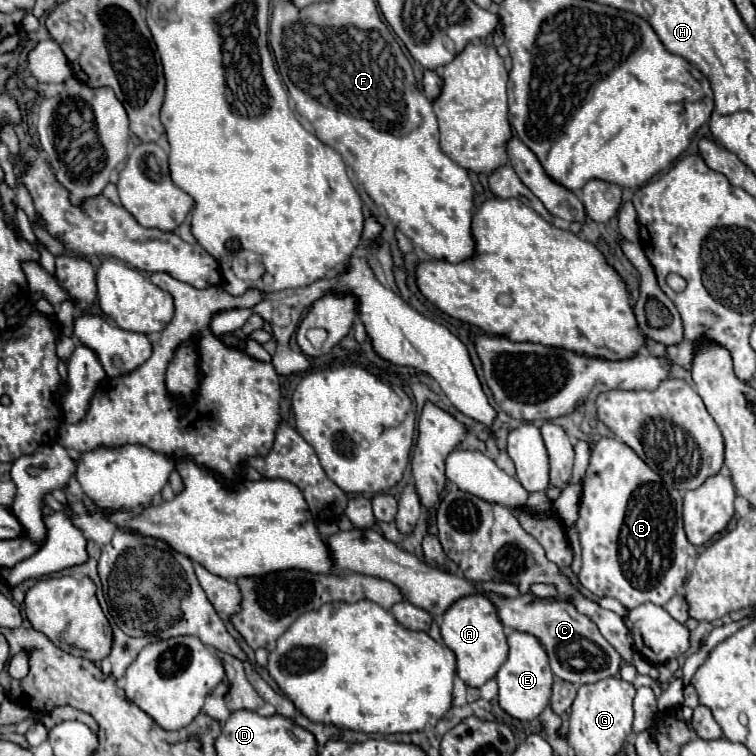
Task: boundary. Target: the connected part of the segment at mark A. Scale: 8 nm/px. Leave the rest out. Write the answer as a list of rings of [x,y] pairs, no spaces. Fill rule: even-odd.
[[[481,593],[461,597],[445,611],[441,621],[441,637],[445,645],[455,653],[457,675],[465,681],[467,687],[479,689],[483,683],[497,675],[499,667],[507,659],[507,639],[503,633],[503,625],[497,617],[497,609]]]

